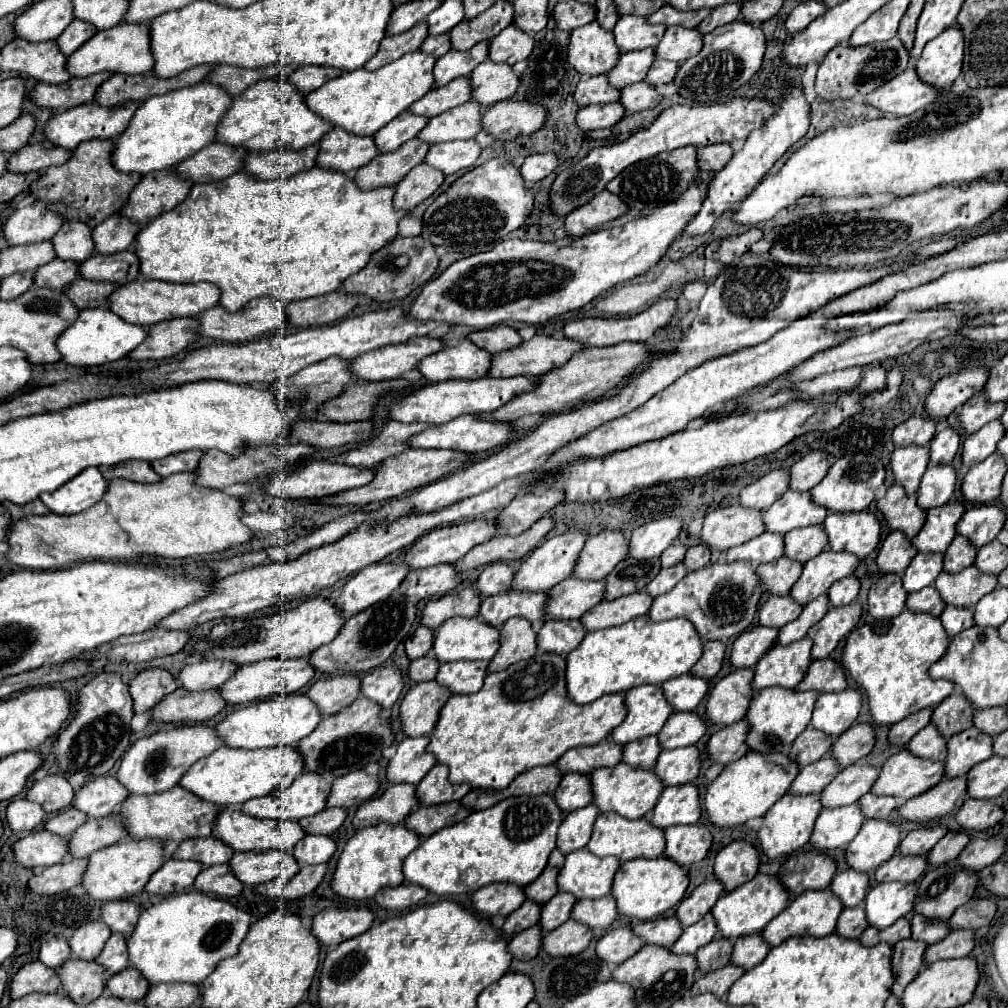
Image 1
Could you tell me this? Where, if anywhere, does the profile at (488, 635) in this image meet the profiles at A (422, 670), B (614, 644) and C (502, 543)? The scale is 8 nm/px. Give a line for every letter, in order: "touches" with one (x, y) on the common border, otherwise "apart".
A: touches (435, 657)
B: apart
C: apart

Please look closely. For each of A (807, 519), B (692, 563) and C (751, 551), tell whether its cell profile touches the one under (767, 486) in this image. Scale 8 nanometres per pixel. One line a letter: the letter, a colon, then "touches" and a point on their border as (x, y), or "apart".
A: touches (776, 500)
B: apart
C: apart

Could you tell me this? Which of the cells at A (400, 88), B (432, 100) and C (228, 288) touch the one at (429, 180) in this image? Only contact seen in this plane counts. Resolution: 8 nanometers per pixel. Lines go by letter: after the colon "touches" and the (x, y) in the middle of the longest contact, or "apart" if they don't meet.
A: apart
B: apart
C: touches (392, 203)

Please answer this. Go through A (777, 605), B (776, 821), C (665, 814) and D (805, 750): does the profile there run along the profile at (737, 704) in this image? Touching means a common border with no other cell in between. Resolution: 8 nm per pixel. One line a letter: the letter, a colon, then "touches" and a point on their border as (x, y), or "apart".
A: apart
B: apart
C: apart
D: apart

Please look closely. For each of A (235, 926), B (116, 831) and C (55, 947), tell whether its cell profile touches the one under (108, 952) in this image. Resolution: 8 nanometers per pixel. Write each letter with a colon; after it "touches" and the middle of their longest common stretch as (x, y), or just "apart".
A: touches (127, 951)
B: apart
C: apart

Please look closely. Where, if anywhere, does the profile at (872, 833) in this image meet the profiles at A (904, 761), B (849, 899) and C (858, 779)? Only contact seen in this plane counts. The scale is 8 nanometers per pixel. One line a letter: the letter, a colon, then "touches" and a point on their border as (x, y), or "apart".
A: apart
B: touches (859, 871)
C: apart

